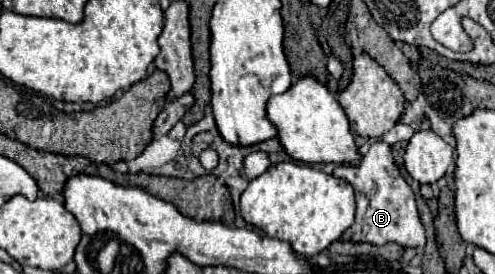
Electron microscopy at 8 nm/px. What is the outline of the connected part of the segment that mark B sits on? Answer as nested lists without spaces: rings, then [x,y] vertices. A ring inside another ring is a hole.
[[[378,141],[370,147],[370,151],[364,155],[360,167],[348,167],[340,165],[334,169],[334,177],[352,181],[356,189],[356,221],[354,225],[344,231],[342,241],[352,241],[352,243],[372,243],[372,245],[384,245],[384,243],[398,243],[402,247],[424,247],[426,237],[424,237],[424,227],[418,217],[416,209],[416,197],[410,185],[404,181],[400,175],[392,149],[388,143]],[[372,181],[374,181],[374,191],[372,191]]]

